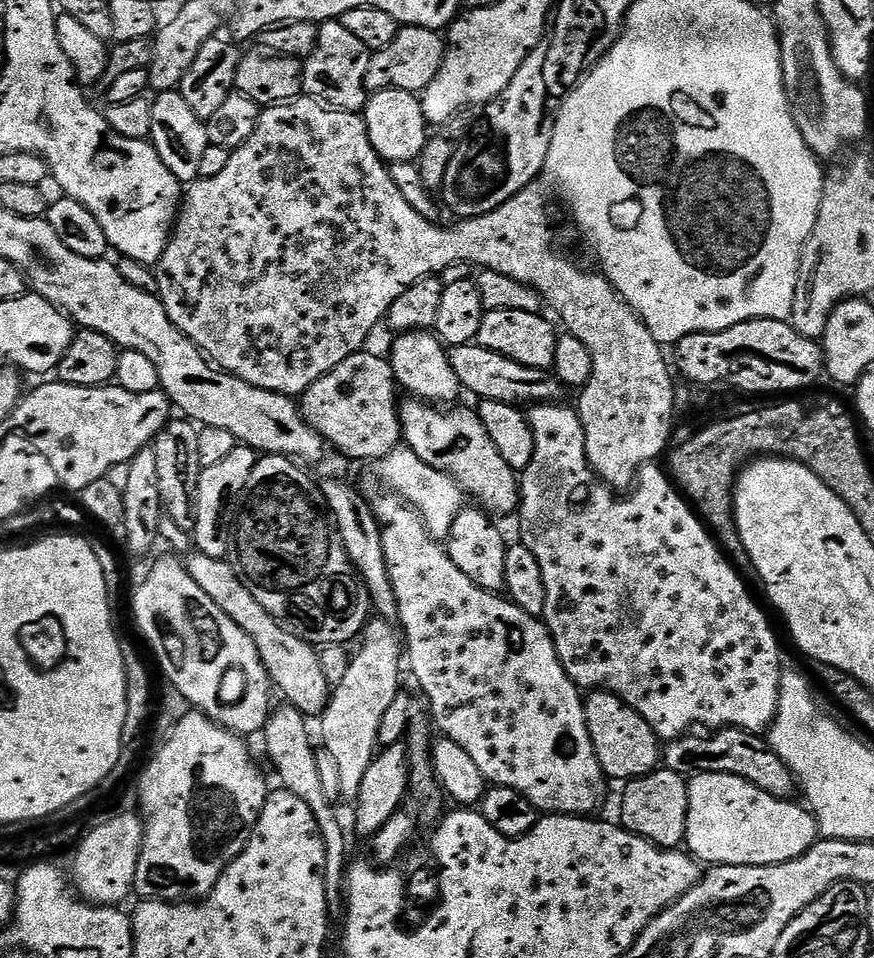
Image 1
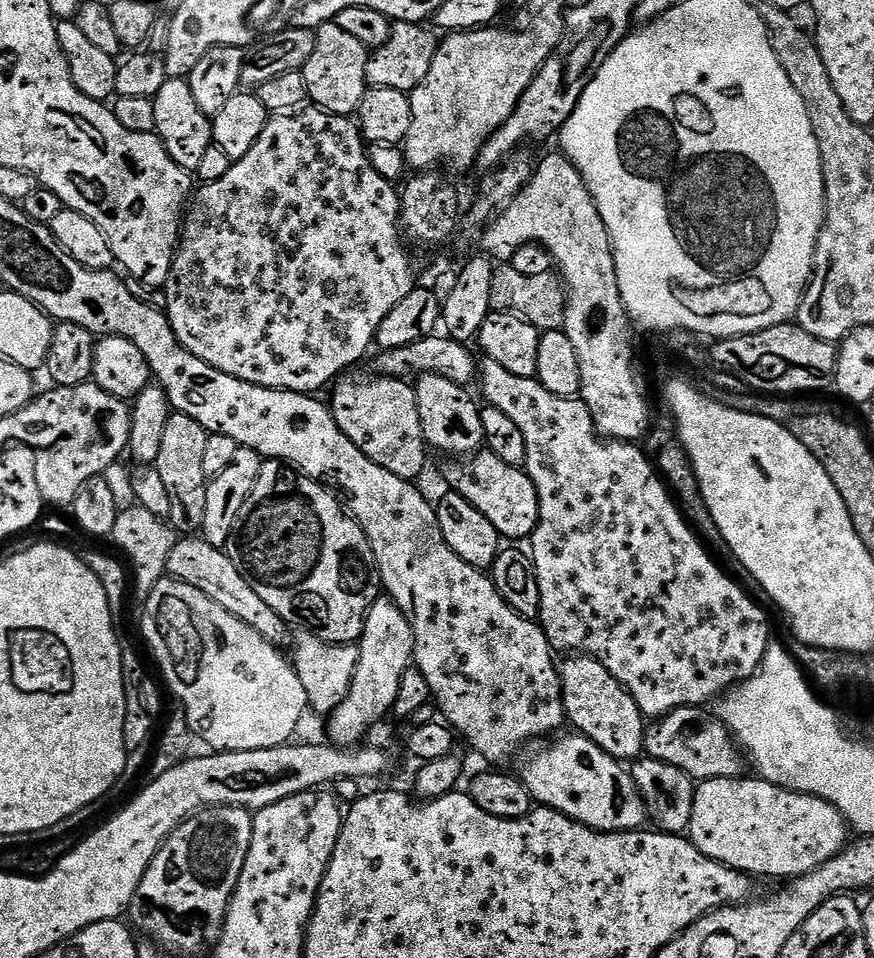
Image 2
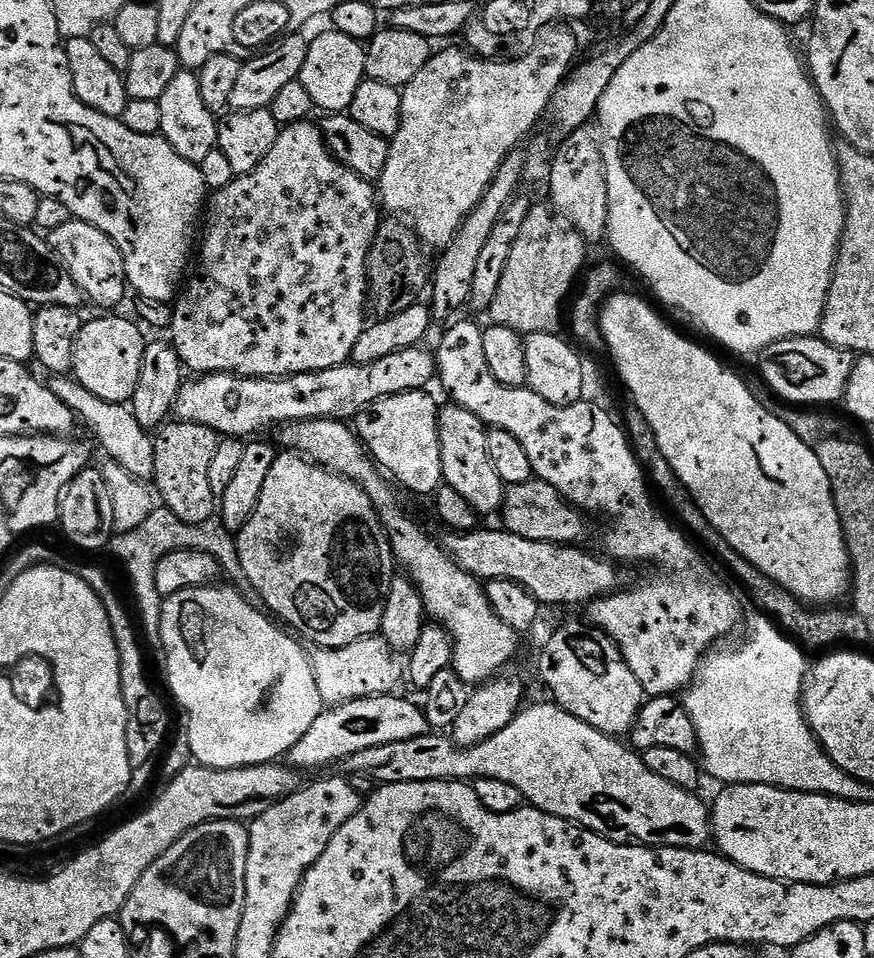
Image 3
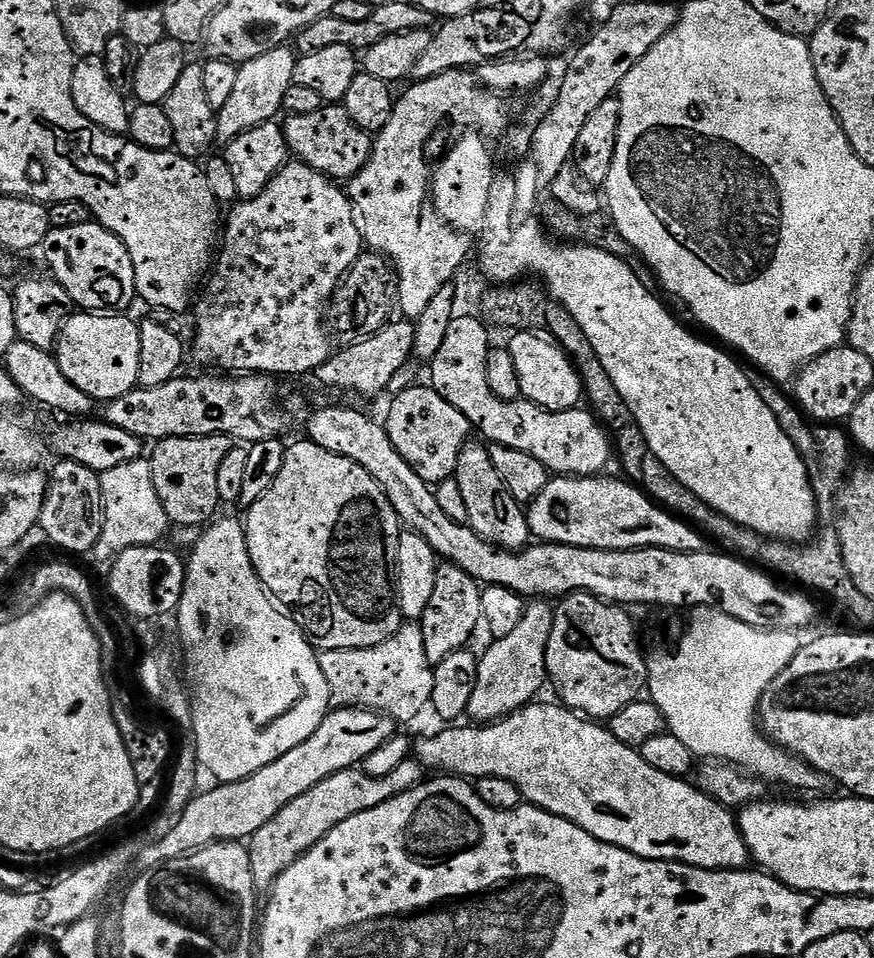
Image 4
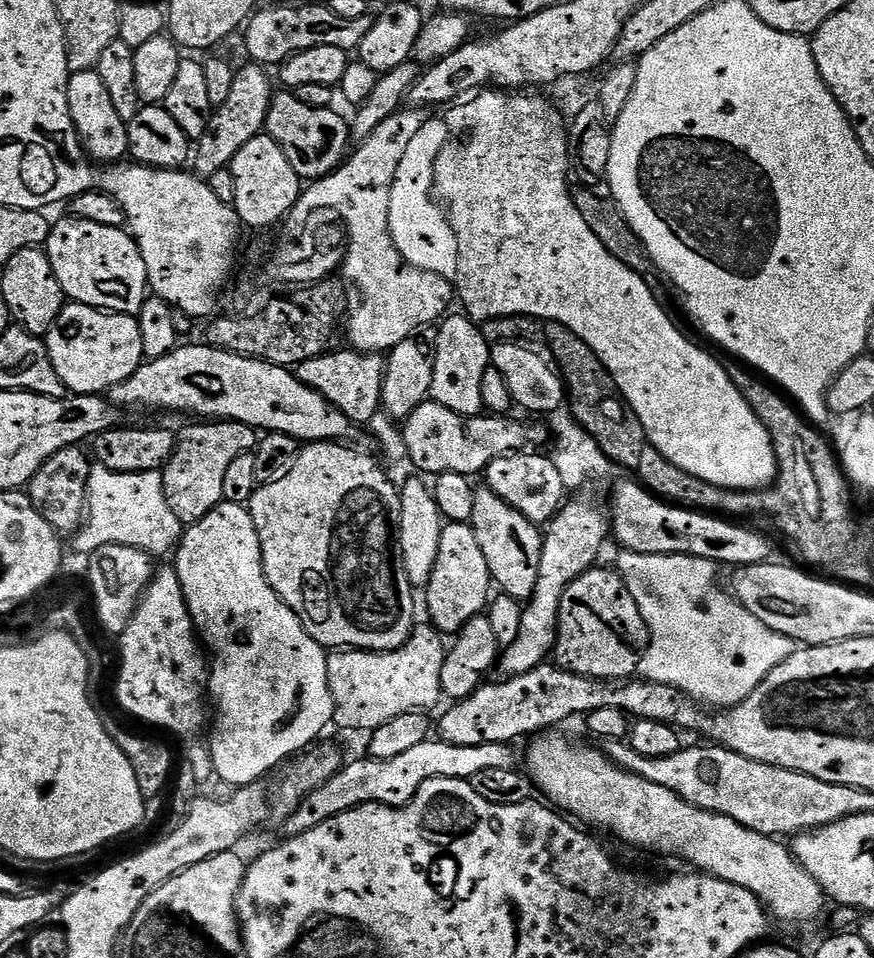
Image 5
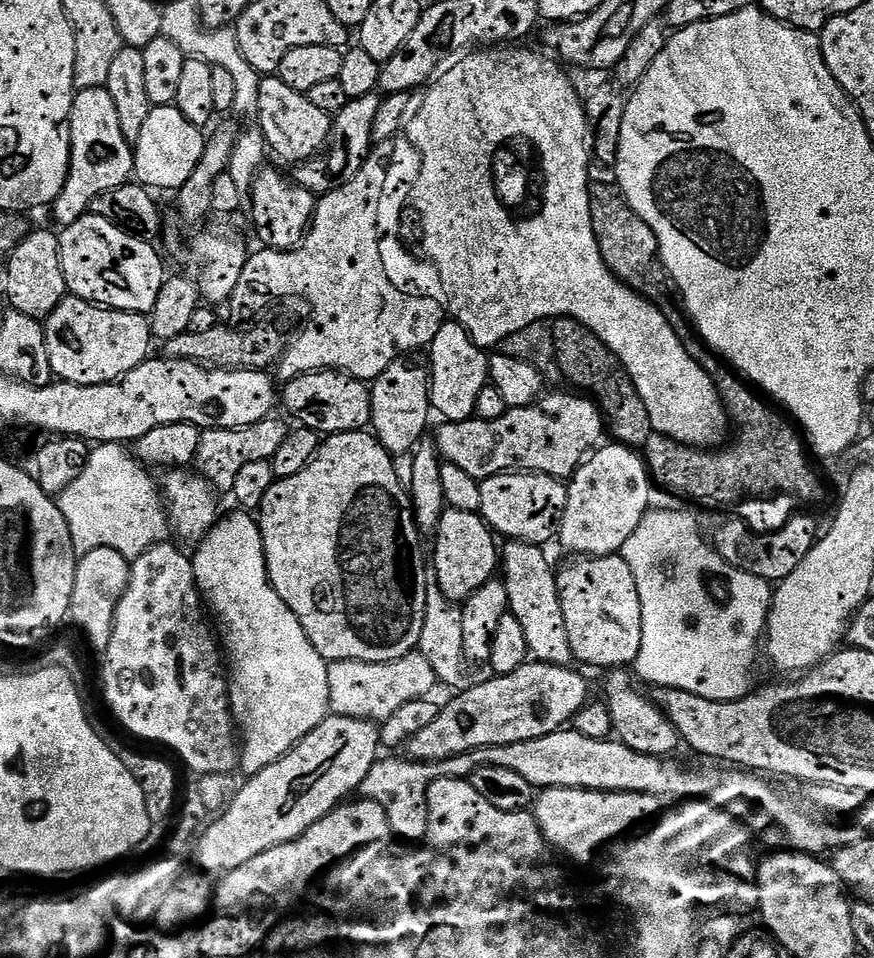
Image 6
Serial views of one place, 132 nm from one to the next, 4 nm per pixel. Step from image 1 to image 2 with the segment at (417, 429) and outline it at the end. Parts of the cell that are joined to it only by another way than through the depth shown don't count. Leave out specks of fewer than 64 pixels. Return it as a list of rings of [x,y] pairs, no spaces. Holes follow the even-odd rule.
[[[487,450],[479,453],[474,463],[476,463],[476,480],[460,465],[463,463],[449,463],[452,465],[445,470],[444,476],[456,487],[453,488],[455,495],[466,498],[466,502],[470,502],[474,510],[482,513],[490,522],[490,526],[494,526],[494,530],[498,530],[505,541],[527,541],[540,522],[538,490],[527,471],[502,462],[502,458]]]

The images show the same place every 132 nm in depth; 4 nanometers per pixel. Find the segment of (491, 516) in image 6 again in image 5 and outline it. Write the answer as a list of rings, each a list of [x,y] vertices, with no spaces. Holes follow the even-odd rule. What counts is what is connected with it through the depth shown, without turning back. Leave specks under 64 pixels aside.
[[[521,450],[515,454],[499,456],[490,462],[490,466],[484,469],[482,476],[486,481],[486,486],[502,498],[522,518],[526,518],[530,523],[537,526],[547,526],[552,519],[560,512],[566,503],[566,489],[558,474],[558,469],[551,455],[535,456],[535,451]]]

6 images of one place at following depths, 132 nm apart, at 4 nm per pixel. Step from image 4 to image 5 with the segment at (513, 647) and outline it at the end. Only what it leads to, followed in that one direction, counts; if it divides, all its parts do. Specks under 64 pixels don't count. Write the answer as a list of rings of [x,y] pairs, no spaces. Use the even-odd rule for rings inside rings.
[[[590,490],[573,495],[546,526],[534,594],[523,607],[518,638],[510,647],[503,649],[498,660],[503,675],[528,673],[549,659],[555,651],[562,595],[570,582],[577,580],[599,561],[597,558],[600,550],[606,538],[609,539],[610,536],[610,518],[607,511],[599,507],[599,496],[588,491]]]

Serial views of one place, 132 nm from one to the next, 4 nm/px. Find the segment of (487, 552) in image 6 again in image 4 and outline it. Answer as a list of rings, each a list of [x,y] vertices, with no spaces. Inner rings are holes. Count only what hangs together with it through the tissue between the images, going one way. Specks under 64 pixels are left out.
[[[444,562],[437,567],[434,594],[422,614],[419,626],[425,643],[426,657],[431,665],[441,664],[450,654],[469,647],[468,639],[481,627],[480,593],[481,585],[477,584],[466,570],[458,570],[458,566]]]

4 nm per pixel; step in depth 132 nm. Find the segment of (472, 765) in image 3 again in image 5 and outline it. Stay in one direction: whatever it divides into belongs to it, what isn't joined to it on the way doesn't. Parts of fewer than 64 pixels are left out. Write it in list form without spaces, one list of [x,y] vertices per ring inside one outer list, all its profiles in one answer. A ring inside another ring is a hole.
[[[556,734],[537,735],[529,743],[533,744],[528,748],[526,772],[538,789],[539,795],[541,792],[552,799],[550,804],[553,809],[575,818],[589,829],[601,828],[632,848],[645,848],[648,852],[661,852],[664,856],[677,856],[678,859],[693,864],[696,867],[693,869],[701,873],[717,876],[734,886],[750,890],[750,894],[760,899],[760,903],[770,913],[773,921],[781,920],[784,924],[808,924],[823,914],[824,904],[826,905],[824,891],[814,882],[814,878],[810,878],[810,874],[799,864],[791,851],[785,845],[784,848],[780,845],[783,843],[779,839],[750,830],[717,812],[702,810],[666,790],[664,786],[646,782],[641,776],[619,768],[603,751],[587,752],[584,748],[575,748],[564,736],[552,735]]]

